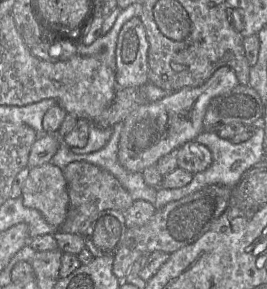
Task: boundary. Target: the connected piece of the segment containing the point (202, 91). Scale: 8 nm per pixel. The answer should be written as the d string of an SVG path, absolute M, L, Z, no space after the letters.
M222 66L201 86L186 87L133 110L123 121L118 161L128 171L143 172L174 149L195 140L204 131L203 120L210 101L239 83L231 67Z

